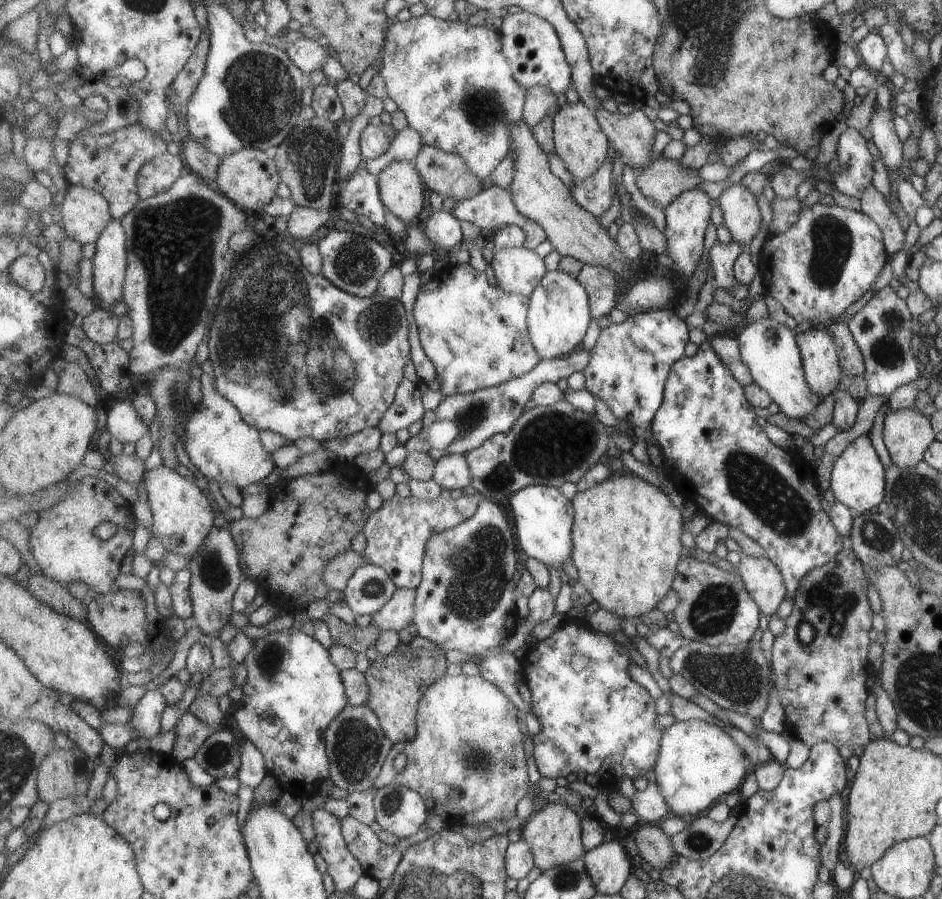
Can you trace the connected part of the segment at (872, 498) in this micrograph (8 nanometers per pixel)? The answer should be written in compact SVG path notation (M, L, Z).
M867 434L860 435L837 456L830 471L830 487L834 500L843 506L856 510L857 514L867 512L884 500L883 466L873 450Z

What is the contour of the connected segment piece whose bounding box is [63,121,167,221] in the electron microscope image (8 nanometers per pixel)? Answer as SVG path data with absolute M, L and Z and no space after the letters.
M140 121L108 134L78 135L71 143L64 175L69 185L91 188L105 196L110 205L112 219L121 221L141 198L137 192L139 170L155 156L167 152L167 142L155 130L145 128Z

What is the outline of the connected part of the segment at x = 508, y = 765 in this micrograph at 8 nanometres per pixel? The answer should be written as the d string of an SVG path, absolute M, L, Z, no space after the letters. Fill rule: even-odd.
M447 675L429 688L420 702L417 716L418 734L415 740L395 743L385 762L384 771L369 792L389 784L403 784L419 792L431 813L440 816L450 828L453 825L487 823L495 834L508 834L509 830L522 830L525 820L515 817L517 804L527 796L531 788L525 735L521 730L520 712L517 705L496 684L477 676ZM404 754L407 762L402 770L395 770L395 758Z

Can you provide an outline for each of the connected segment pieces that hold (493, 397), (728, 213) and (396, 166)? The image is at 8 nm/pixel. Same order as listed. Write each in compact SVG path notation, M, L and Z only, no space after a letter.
M578 349L566 357L560 357L554 360L542 360L542 362L533 368L532 372L527 372L524 376L507 380L504 384L477 390L473 393L456 393L445 397L435 410L429 410L425 414L425 430L427 432L426 440L409 440L407 448L411 452L417 452L423 448L425 452L437 449L443 450L444 455L467 454L481 446L488 438L493 435L509 432L513 425L524 414L525 404L532 399L535 391L545 384L545 382L559 382L561 378L569 378L575 372L583 372L591 360L591 351Z
M743 182L729 186L717 201L724 225L739 244L751 244L761 232L761 210L755 192Z
M393 160L380 173L381 198L397 218L410 222L426 209L424 180L415 164L407 160Z

